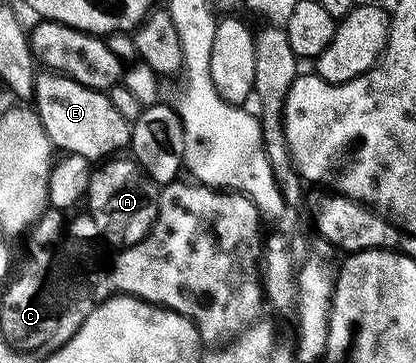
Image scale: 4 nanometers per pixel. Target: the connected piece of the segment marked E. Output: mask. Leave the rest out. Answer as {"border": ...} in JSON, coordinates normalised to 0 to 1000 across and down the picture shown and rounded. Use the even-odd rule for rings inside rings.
{"border":[[[103,190],[84,201],[77,292],[91,306],[106,364],[115,364],[120,388],[142,416],[202,430],[216,449],[236,452],[310,405],[317,339],[269,298],[262,256],[202,242],[202,231],[183,231],[183,220],[132,193]]]}

